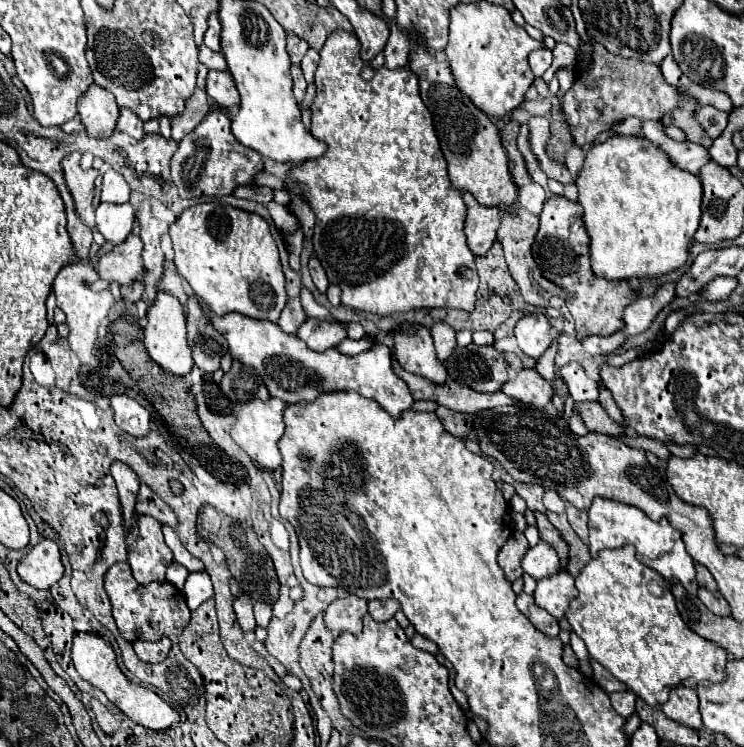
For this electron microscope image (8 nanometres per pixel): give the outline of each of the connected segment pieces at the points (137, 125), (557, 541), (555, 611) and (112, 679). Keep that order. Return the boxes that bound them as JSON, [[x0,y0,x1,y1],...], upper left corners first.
[[117,108,145,140],[535,512,569,566],[533,570,577,620],[71,632,179,730]]

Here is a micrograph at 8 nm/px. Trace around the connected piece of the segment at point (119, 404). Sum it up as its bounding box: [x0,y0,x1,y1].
[111,396,151,438]

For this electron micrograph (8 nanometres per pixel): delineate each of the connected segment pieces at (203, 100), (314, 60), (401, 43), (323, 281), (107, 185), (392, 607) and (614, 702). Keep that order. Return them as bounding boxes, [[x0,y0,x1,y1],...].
[[171,66,209,140],[301,48,319,84],[385,20,411,68],[309,256,329,294],[101,170,131,204],[369,600,401,622],[611,690,637,718]]

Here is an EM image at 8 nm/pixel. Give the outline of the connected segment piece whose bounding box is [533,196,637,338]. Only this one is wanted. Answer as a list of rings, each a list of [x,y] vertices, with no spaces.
[[[551,196],[543,204],[541,212],[541,228],[535,236],[533,254],[539,262],[545,278],[563,286],[569,294],[567,308],[575,318],[577,338],[587,334],[611,336],[623,326],[623,310],[637,296],[631,292],[627,282],[607,282],[603,278],[595,278],[595,274],[587,274],[589,254],[587,254],[587,232],[583,230],[583,208],[579,202],[571,202],[565,196]]]

